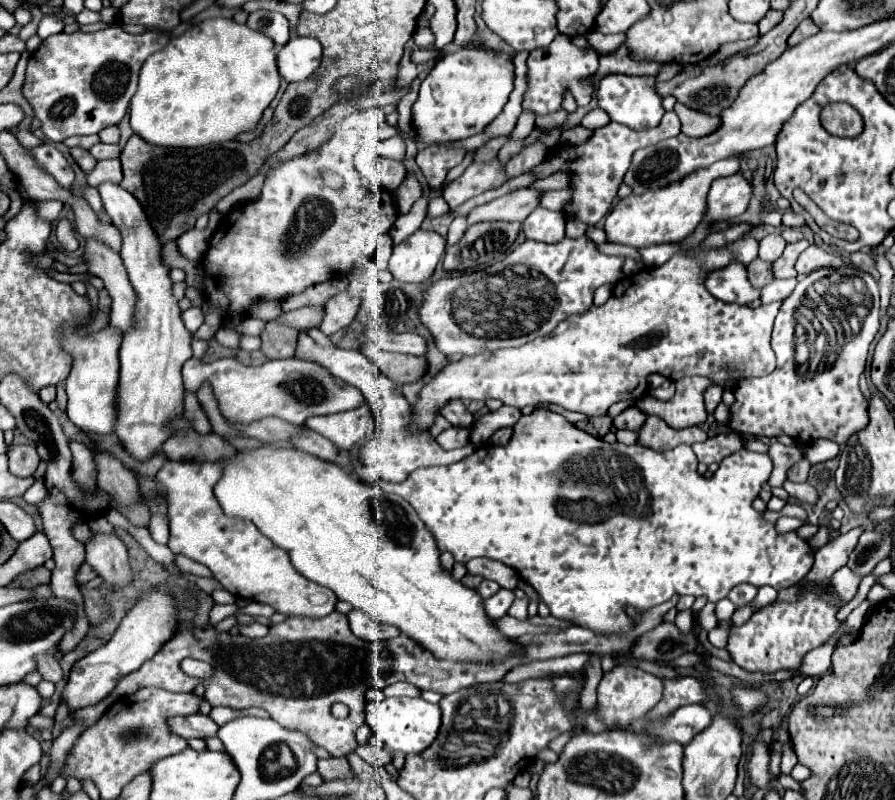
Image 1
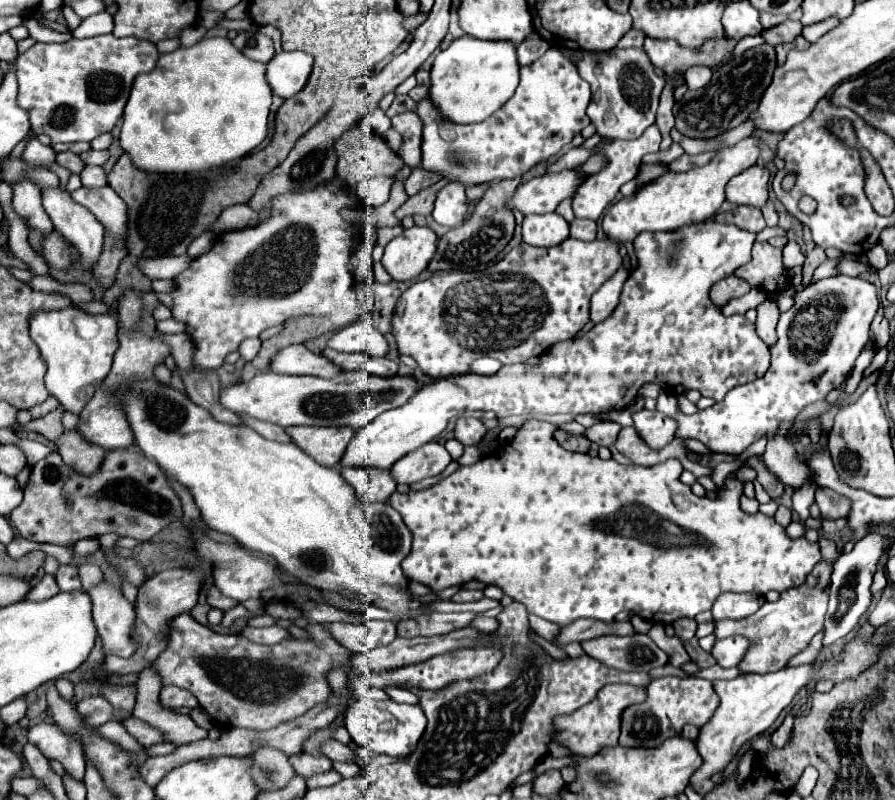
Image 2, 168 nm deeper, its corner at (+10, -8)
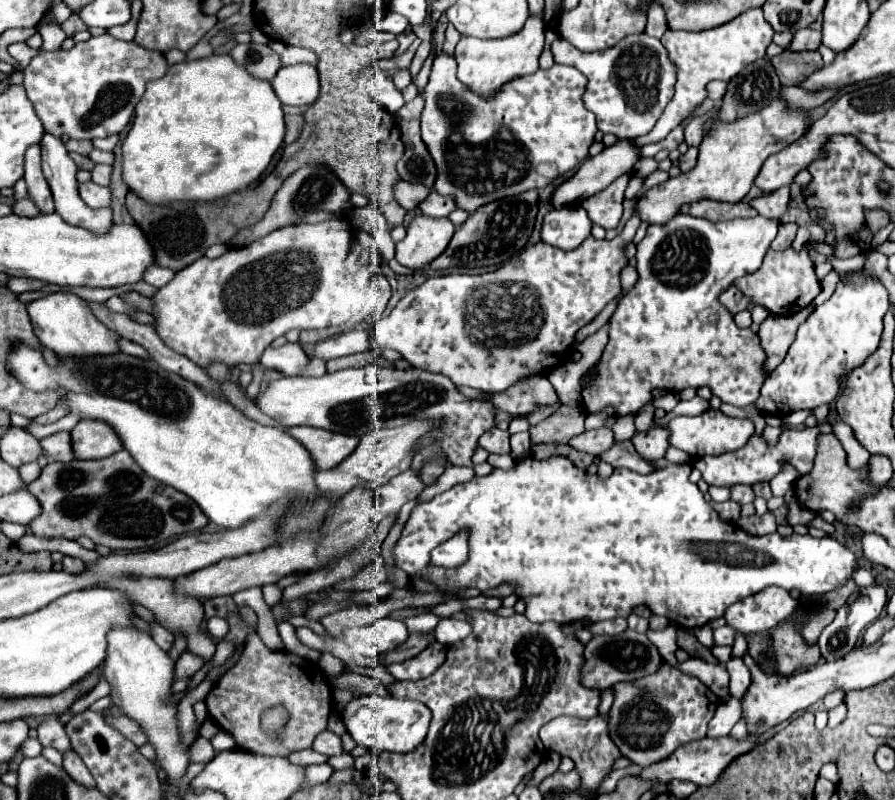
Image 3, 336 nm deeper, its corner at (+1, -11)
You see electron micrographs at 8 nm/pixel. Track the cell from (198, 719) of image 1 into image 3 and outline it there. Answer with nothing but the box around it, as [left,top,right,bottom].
[106,717,148,747]

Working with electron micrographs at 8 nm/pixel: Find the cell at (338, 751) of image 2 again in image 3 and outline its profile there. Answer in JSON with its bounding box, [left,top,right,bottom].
[312,731,344,757]

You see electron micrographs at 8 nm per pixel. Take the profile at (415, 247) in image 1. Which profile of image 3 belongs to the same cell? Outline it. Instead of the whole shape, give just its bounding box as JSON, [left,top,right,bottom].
[396,215,454,271]

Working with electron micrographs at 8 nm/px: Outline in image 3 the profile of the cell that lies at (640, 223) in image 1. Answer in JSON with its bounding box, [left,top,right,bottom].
[634,99,808,225]

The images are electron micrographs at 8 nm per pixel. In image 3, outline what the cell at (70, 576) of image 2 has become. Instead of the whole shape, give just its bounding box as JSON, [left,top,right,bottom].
[62,557,84,575]

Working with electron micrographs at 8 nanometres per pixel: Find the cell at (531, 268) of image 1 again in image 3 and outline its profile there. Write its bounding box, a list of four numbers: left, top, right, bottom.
[374,215,640,393]

